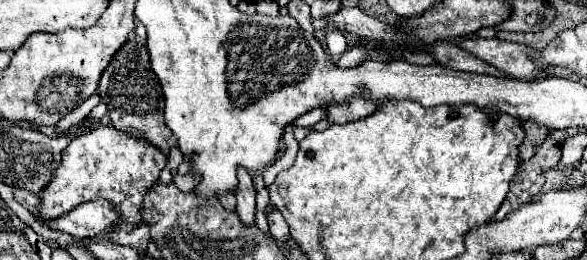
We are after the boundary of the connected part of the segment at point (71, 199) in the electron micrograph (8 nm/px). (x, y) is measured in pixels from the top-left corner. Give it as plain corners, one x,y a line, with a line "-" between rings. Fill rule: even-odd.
98,125
96,129
76,137
62,153
60,167
54,173
50,185
42,191
40,215
42,219
54,219
76,205
92,201
92,199
108,199
116,203
116,211
120,211
122,221
118,229
134,229
140,221
140,205
144,193
158,183
160,171
166,167
166,155
154,147
152,143
138,139
126,131
118,131
112,125

